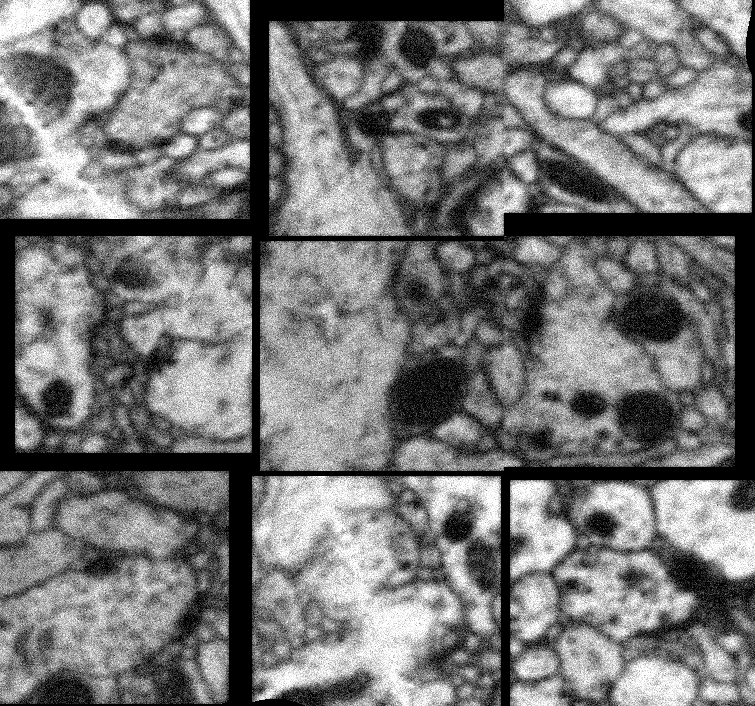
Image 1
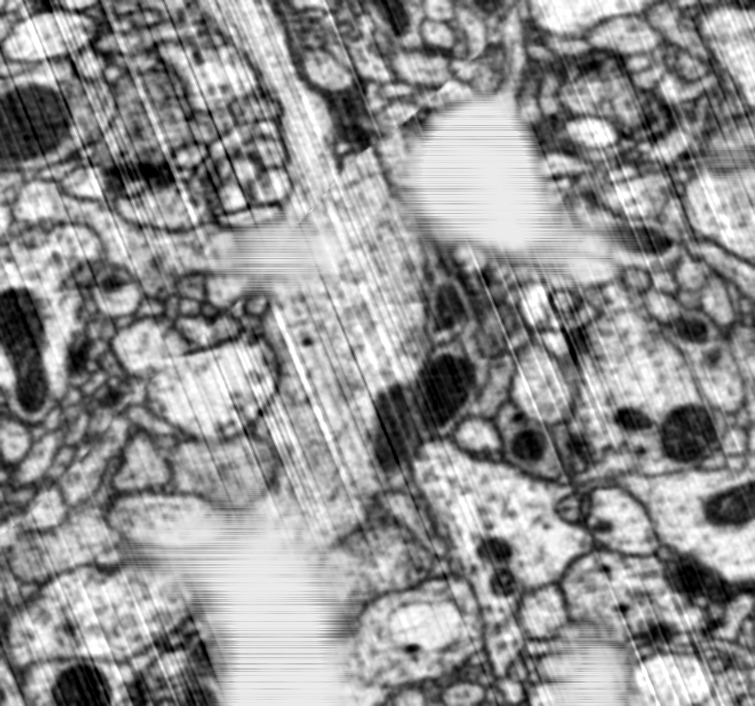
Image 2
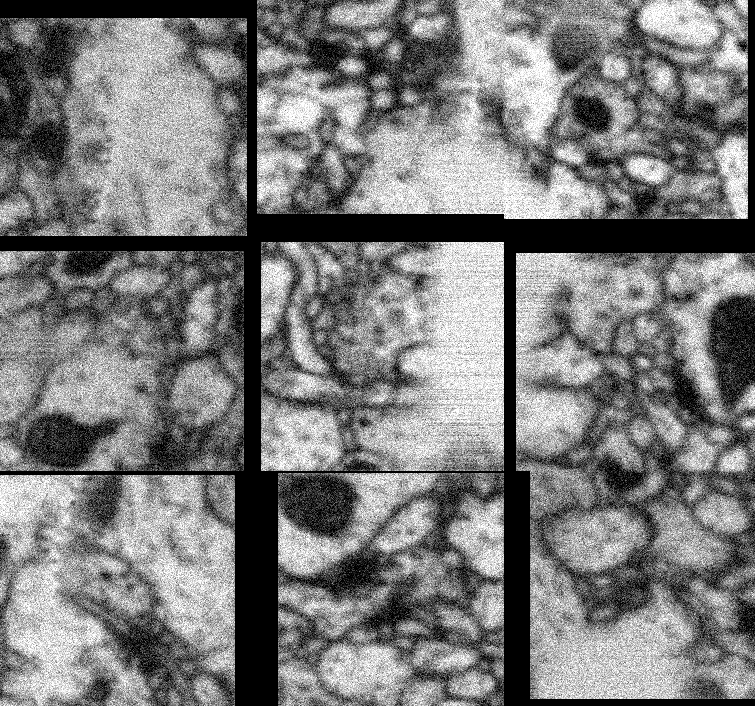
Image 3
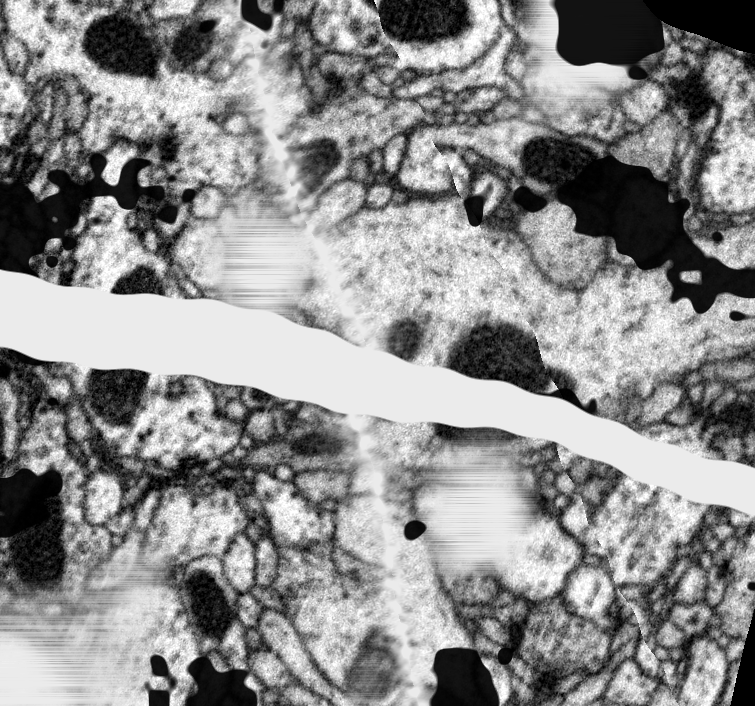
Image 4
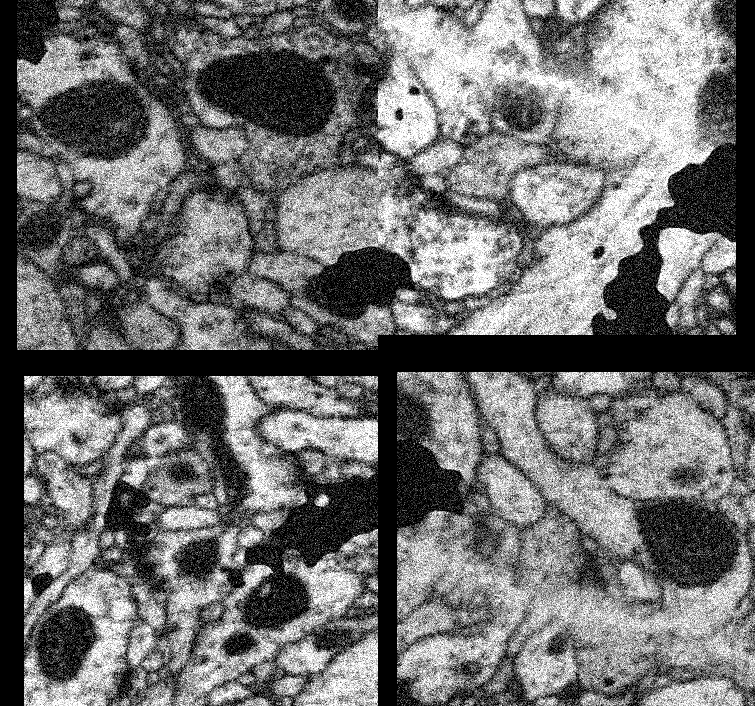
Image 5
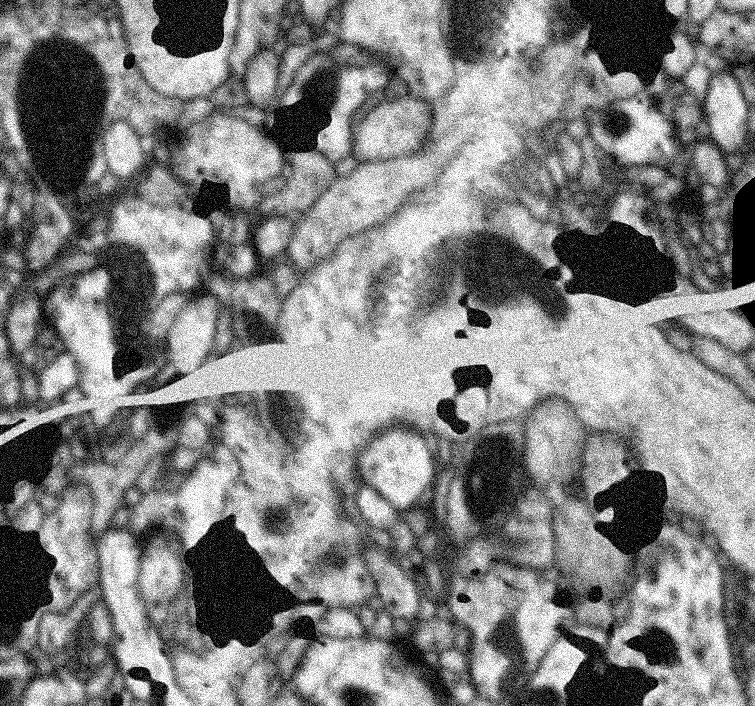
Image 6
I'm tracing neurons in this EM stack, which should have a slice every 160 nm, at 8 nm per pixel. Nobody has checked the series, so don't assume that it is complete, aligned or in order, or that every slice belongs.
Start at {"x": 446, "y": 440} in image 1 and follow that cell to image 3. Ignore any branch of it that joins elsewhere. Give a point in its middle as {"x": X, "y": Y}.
{"x": 14, "y": 208}

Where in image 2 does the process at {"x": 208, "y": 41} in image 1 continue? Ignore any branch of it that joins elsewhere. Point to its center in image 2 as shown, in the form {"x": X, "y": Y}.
{"x": 214, "y": 77}

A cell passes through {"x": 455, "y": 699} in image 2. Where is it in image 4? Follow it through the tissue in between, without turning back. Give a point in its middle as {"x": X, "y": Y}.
{"x": 692, "y": 588}

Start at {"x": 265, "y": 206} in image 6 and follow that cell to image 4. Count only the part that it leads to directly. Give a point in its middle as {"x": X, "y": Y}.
{"x": 319, "y": 486}

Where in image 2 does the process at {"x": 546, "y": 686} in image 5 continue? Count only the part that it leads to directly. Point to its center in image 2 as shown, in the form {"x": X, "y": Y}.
{"x": 543, "y": 612}

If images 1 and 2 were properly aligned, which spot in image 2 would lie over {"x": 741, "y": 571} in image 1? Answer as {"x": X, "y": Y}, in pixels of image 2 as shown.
{"x": 749, "y": 571}

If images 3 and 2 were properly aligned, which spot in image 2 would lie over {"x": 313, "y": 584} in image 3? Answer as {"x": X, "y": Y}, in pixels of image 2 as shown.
{"x": 723, "y": 593}

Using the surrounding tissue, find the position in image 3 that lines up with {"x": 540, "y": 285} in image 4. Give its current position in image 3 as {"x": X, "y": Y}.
{"x": 191, "y": 480}

